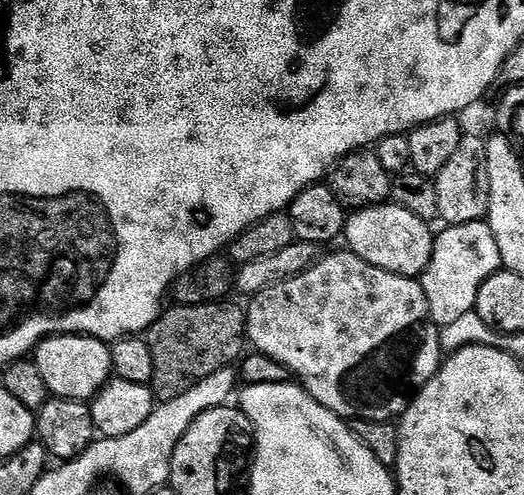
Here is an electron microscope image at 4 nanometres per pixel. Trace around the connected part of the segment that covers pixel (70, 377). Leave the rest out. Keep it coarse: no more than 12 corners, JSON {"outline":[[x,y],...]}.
{"outline":[[54,334],[31,355],[54,398],[89,402],[114,377],[110,343]]}

